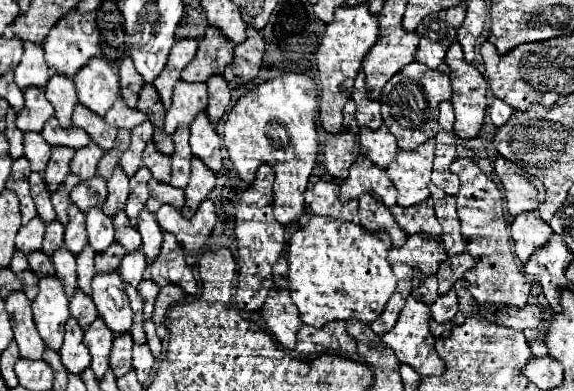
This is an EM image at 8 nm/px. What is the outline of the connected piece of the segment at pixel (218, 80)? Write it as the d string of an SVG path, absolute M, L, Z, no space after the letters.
M215 75L215 79L207 81L207 89L209 89L209 107L207 107L207 117L213 125L217 125L223 115L225 109L231 101L231 89L225 83L225 79L221 75Z

